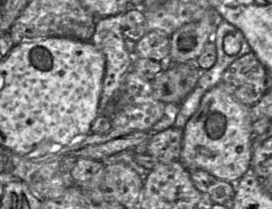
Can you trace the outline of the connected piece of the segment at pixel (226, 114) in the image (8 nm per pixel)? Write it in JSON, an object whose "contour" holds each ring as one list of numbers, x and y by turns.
{"contour":[[219,84,203,95,198,109,184,127,179,161,188,170,202,169,235,184,251,168,253,139,251,107,237,101]]}

